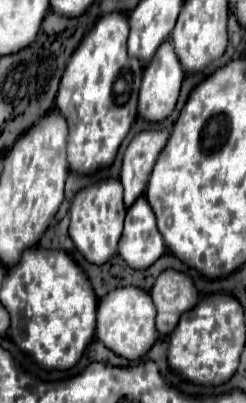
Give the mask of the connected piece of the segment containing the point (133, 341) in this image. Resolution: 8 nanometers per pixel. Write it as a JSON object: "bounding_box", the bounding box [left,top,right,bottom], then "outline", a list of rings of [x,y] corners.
{"bounding_box":[96,286,158,360],"outline":[[[122,286],[110,290],[100,302],[98,302],[98,324],[96,324],[96,338],[104,342],[106,348],[112,352],[136,360],[144,356],[152,344],[158,340],[158,332],[154,328],[154,316],[156,308],[150,298],[150,294],[138,286]]]}

